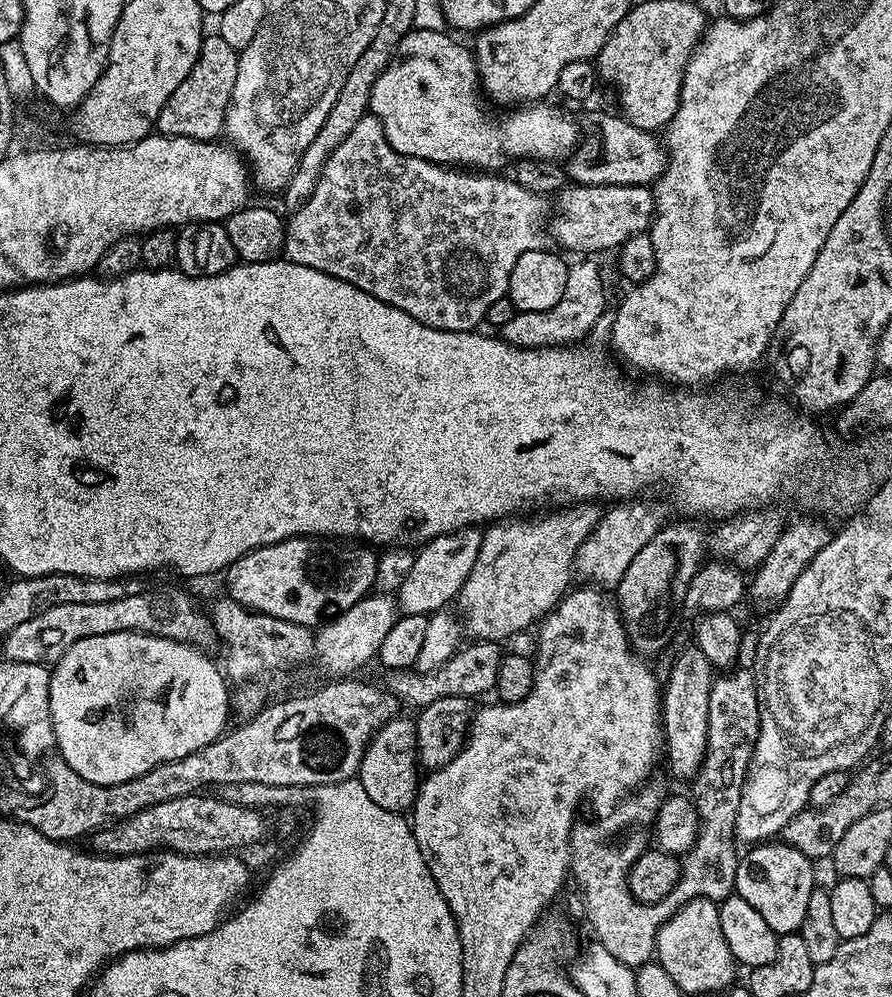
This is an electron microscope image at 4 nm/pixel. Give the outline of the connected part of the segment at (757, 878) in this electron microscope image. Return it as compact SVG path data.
M760 842L747 849L748 853L741 855L736 861L736 891L735 895L746 898L758 914L762 914L764 921L770 925L777 937L789 936L792 932L799 932L802 920L806 918L806 908L809 905L810 894L814 889L812 883L813 861L808 859L801 850L783 842Z

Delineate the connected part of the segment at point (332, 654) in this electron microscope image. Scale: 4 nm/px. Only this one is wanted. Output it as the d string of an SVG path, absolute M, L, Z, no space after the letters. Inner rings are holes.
M369 594L363 596L357 604L350 606L341 616L327 621L315 633L314 640L317 645L324 644L324 660L328 663L329 677L344 678L349 674L356 674L363 664L377 659L382 642L390 628L398 619L398 604L391 595Z

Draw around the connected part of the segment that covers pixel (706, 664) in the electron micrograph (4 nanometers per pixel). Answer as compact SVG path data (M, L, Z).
M695 646L684 648L676 656L668 681L662 684L660 701L660 723L664 725L664 752L668 768L684 782L691 781L702 766L706 754L706 726L710 714L710 690L714 679L714 669L710 658Z

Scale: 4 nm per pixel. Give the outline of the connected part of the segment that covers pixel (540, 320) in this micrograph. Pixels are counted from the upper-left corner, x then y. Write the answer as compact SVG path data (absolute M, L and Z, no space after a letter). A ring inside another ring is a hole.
M580 258L575 265L574 263L568 269L566 286L562 290L562 298L550 310L541 312L529 312L527 310L517 311L510 322L506 322L502 329L502 338L507 344L513 344L515 348L555 348L557 346L568 346L573 342L578 342L582 336L586 335L592 327L600 320L600 315L604 312L604 280L600 277L600 268L595 264L595 259Z

